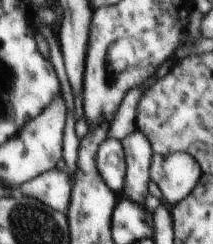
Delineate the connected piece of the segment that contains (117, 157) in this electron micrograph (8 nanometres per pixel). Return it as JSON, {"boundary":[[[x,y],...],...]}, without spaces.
{"boundary":[[[110,138],[98,148],[98,174],[113,192],[120,192],[120,190],[125,189],[127,167],[122,141]]]}

